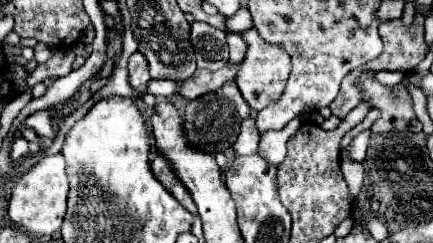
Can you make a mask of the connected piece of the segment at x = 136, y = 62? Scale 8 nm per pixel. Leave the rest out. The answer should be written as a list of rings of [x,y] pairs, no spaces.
[[[134,53],[130,57],[130,61],[128,61],[128,71],[130,71],[130,83],[132,83],[132,87],[138,89],[136,97],[140,97],[144,93],[144,89],[146,89],[146,83],[150,81],[146,57],[142,57],[140,53]]]

